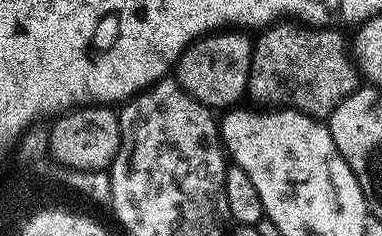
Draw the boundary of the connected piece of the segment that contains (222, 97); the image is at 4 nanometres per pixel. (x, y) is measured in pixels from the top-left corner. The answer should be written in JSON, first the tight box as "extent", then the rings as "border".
{"extent":[174,33,253,109],"border":[[[213,33],[205,35],[202,39],[189,42],[188,46],[180,52],[180,59],[174,68],[174,78],[194,101],[198,101],[204,107],[213,109],[232,109],[244,95],[244,90],[249,90],[252,69],[253,40],[247,39],[244,33]]]}

